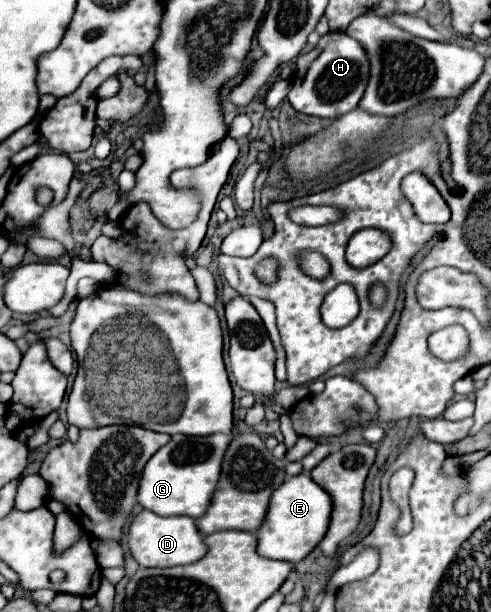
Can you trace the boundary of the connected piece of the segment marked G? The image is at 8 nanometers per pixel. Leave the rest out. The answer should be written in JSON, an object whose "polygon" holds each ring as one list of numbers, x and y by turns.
{"polygon":[[214,433,208,437,172,435,172,439,154,453,154,457,146,463,142,471,136,497,138,505,162,517,170,515,188,515,194,519,200,517,206,511,214,487,218,483,220,463,230,439,232,437,224,433]]}

